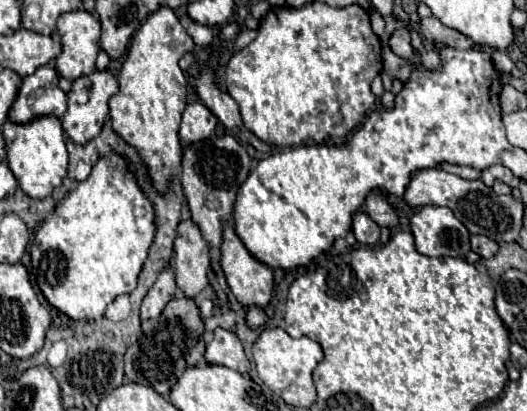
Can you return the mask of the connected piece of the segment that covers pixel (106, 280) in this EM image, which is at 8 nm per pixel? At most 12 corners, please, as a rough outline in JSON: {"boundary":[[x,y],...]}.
{"boundary":[[117,152],[31,244],[47,302],[101,318],[135,290],[153,204]]}

